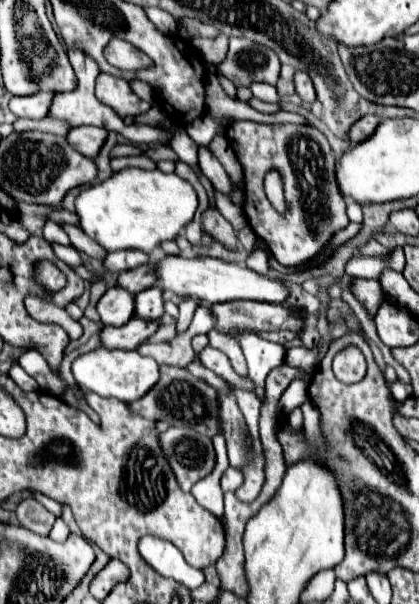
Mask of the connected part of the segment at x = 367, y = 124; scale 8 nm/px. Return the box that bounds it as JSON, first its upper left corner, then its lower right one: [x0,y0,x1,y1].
[350,116,380,144]

